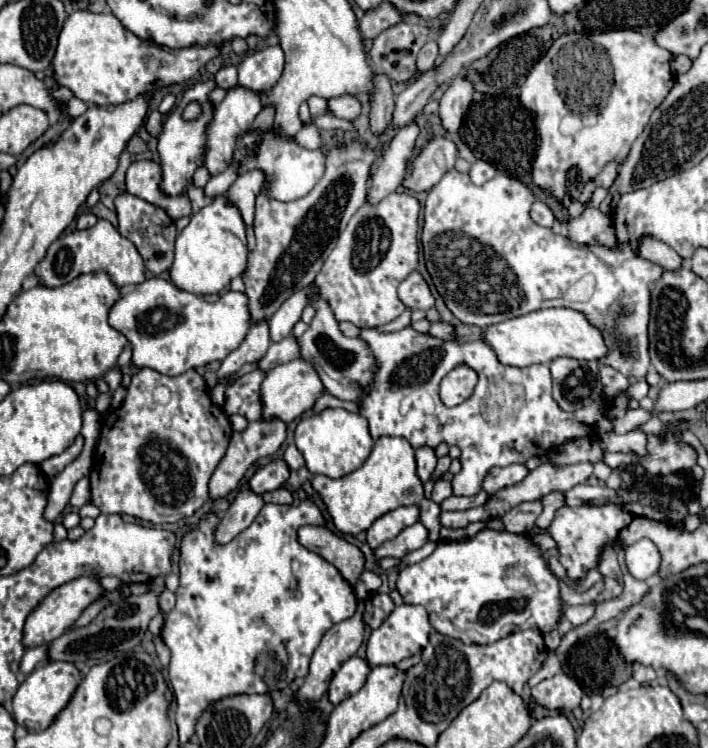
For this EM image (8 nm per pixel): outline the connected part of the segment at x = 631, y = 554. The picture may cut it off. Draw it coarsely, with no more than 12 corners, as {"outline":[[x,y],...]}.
{"outline":[[648,539],[626,547],[626,565],[644,581],[660,567],[660,551]]}

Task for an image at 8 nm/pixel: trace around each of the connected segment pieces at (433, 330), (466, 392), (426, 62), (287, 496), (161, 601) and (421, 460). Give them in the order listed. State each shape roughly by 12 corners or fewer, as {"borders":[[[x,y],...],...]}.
{"borders":[[[432,323],[430,335],[438,339],[454,339],[452,325]],[[466,365],[440,383],[442,403],[460,405],[472,395],[478,377]],[[430,39],[418,53],[418,71],[434,65],[438,45]],[[284,487],[264,493],[266,503],[292,501],[292,493]],[[164,589],[158,597],[162,613],[174,609],[174,593]],[[416,449],[418,477],[424,483],[436,469],[434,449]]]}

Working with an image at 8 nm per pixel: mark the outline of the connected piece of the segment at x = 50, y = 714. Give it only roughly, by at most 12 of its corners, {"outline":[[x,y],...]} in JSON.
{"outline":[[74,663],[36,667],[14,695],[12,715],[42,731],[68,705]]}

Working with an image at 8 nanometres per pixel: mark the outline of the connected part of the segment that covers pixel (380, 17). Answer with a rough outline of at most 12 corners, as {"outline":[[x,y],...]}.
{"outline":[[384,1],[358,21],[362,39],[374,39],[400,21],[396,7]]}

